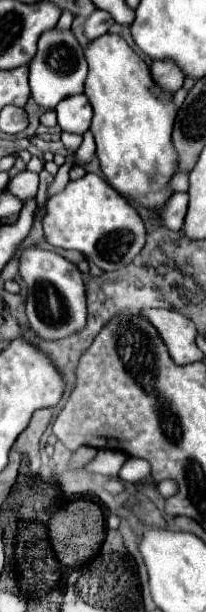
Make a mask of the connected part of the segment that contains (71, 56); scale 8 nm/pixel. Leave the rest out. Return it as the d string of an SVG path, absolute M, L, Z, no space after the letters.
M49 29L39 39L39 49L29 61L29 87L31 97L37 105L45 109L55 109L57 103L69 95L83 93L83 83L87 77L87 61L81 43L75 39L71 29Z

